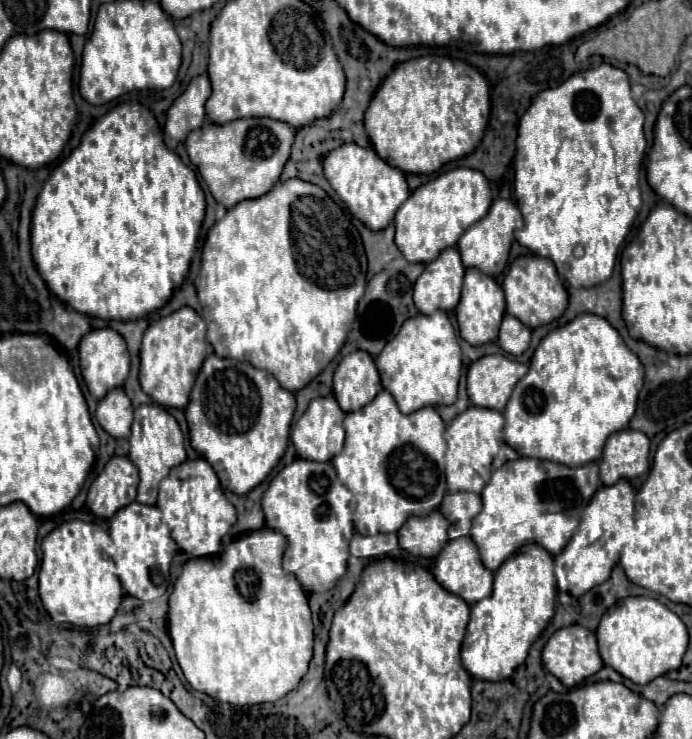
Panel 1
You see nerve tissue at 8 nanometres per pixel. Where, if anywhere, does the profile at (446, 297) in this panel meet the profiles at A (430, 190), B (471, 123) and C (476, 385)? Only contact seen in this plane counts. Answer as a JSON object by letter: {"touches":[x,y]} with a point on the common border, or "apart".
{"A":{"touches":[439,253]},"B":"apart","C":"apart"}

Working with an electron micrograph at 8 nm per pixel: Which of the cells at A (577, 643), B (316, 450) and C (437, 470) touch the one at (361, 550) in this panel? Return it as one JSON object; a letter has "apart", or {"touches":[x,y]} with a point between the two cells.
{"A":"apart","B":"apart","C":{"touches":[375,533]}}

